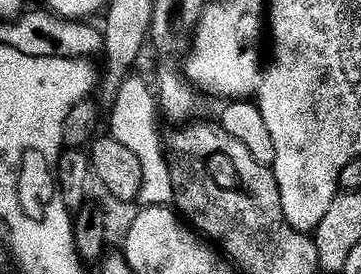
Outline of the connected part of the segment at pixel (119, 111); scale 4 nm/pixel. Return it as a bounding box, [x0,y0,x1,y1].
[109,74,174,206]

